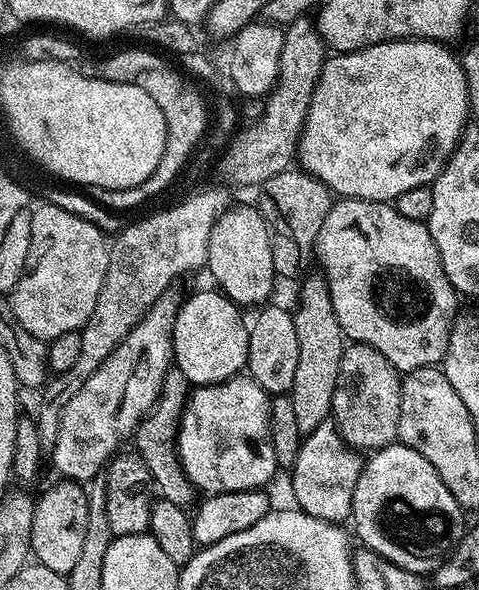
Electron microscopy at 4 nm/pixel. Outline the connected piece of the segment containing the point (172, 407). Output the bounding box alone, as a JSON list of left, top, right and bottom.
[132,368,192,508]

